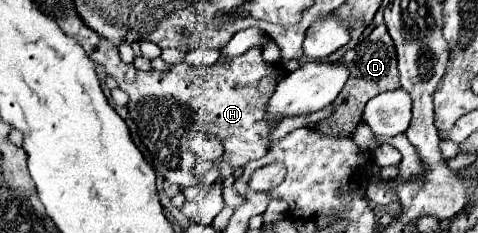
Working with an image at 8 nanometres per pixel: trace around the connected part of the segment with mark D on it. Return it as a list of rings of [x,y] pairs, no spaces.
[[[386,24],[376,26],[366,40],[362,40],[358,46],[348,50],[342,56],[342,62],[346,62],[350,66],[350,78],[334,102],[336,112],[330,118],[316,124],[316,128],[320,132],[332,134],[332,136],[352,134],[352,130],[356,128],[356,124],[362,118],[362,108],[366,106],[366,102],[370,98],[374,98],[376,94],[400,88],[400,74],[398,74],[398,66],[396,66],[396,50],[394,50],[394,42],[386,30]]]

